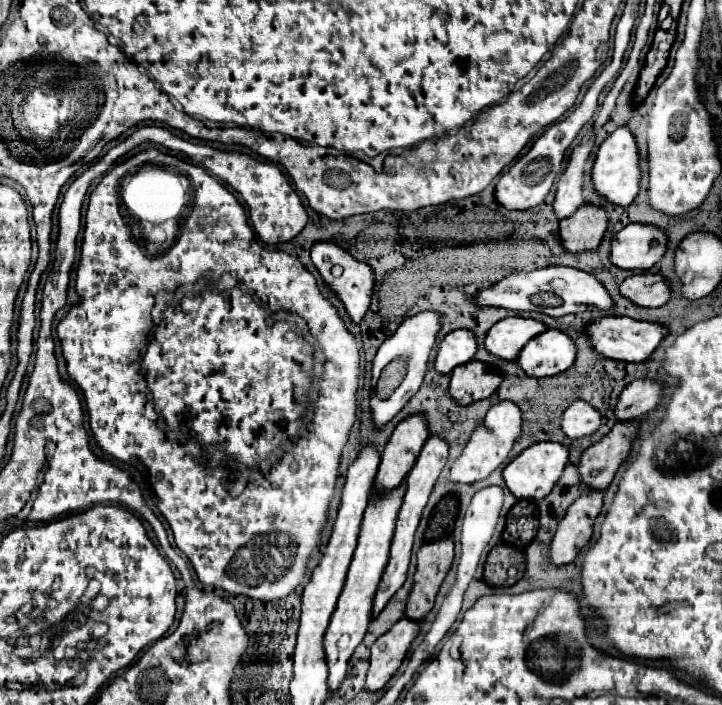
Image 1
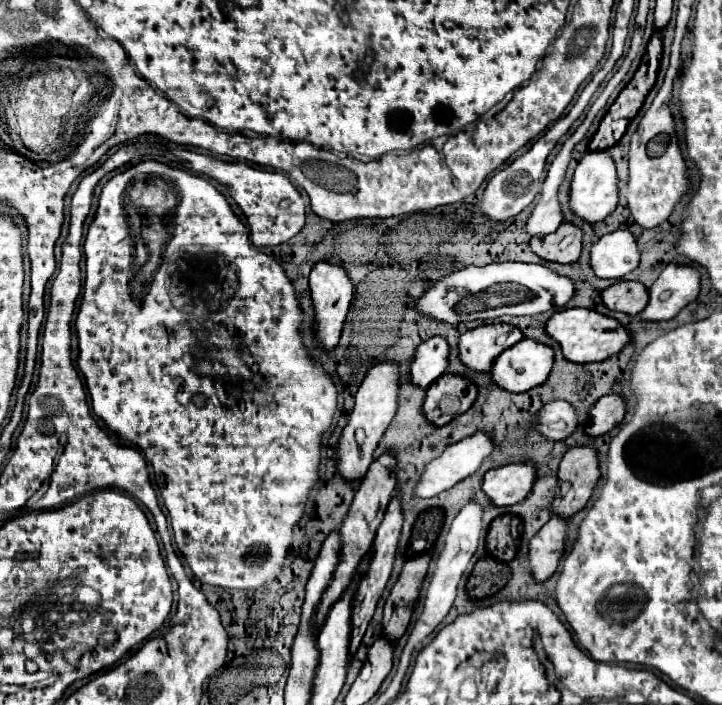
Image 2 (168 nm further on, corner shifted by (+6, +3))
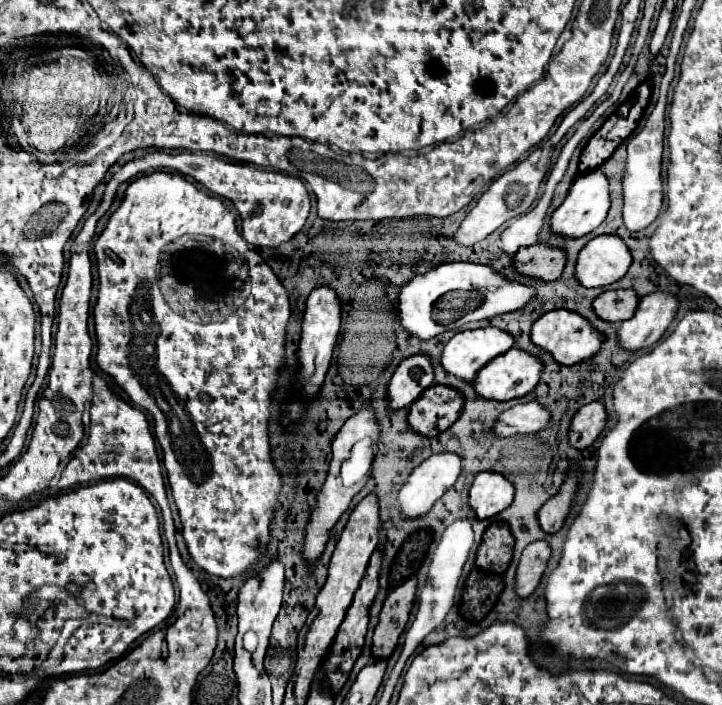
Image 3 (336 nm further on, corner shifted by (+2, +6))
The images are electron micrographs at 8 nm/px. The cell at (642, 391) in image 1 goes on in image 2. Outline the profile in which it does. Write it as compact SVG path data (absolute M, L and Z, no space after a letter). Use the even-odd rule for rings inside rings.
M607 394L595 402L595 406L589 410L589 418L585 424L585 432L589 436L601 436L607 434L611 428L621 424L625 416L625 398L621 394Z

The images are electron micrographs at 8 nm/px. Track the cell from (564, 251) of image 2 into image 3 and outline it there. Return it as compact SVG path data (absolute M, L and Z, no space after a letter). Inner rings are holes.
M533 245L527 249L519 249L511 263L517 273L549 283L561 277L561 271L565 267L565 253L547 245Z

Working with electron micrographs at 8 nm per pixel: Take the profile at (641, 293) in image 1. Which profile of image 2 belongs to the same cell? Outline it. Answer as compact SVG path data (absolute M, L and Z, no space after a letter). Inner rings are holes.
M615 282L613 286L601 292L601 298L607 308L619 310L625 314L639 314L647 306L647 288L641 282Z

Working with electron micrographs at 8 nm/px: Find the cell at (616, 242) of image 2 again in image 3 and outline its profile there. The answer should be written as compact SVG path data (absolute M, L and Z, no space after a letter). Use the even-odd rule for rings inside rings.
M599 235L591 239L577 257L575 279L591 289L619 281L631 265L627 245L617 235Z

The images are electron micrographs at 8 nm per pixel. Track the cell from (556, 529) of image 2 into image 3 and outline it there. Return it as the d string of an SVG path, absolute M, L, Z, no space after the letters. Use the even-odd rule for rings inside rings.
M535 541L527 545L527 549L521 555L517 577L515 577L515 591L519 597L529 597L535 587L539 585L539 579L547 567L547 561L551 557L551 549L545 541Z

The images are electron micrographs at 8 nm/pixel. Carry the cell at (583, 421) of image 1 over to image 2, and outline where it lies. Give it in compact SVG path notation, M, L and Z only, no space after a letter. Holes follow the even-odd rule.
M553 400L545 404L537 416L537 430L551 440L565 440L579 426L577 412L565 400Z

